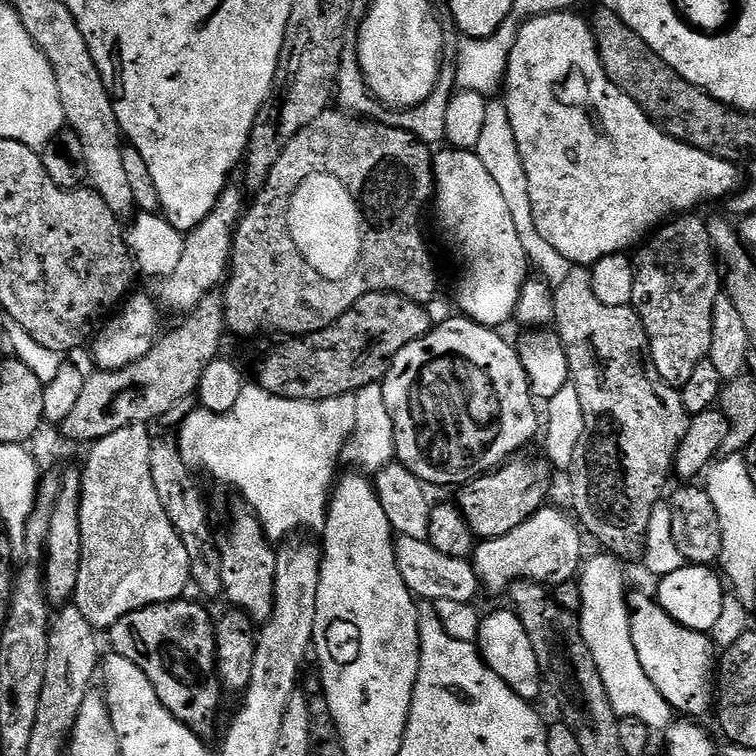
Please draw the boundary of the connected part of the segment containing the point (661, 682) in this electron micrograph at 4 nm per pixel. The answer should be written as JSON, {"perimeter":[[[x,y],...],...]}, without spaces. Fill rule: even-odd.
{"perimeter":[[[644,592],[627,593],[628,611],[632,617],[632,637],[634,638],[634,650],[638,650],[638,662],[642,662],[642,670],[646,670],[646,678],[654,682],[658,694],[666,698],[666,702],[681,717],[704,718],[710,712],[710,705],[714,700],[714,688],[708,685],[708,679],[714,676],[714,645],[703,632],[695,632],[686,626],[682,626],[674,618],[670,618],[651,595]]]}

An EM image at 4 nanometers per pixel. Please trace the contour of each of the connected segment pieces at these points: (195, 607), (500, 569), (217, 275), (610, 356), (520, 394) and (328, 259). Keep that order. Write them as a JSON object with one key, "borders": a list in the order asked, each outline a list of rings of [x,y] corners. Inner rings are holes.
{"borders":[[[[184,599],[151,604],[118,618],[118,622],[107,629],[106,636],[115,655],[134,662],[134,666],[150,678],[150,686],[154,686],[154,694],[158,694],[162,706],[197,736],[208,738],[212,719],[220,708],[222,685],[216,675],[214,620],[208,617],[203,606],[203,603]]],[[[545,506],[539,508],[529,520],[522,522],[518,530],[502,534],[502,538],[479,541],[474,548],[474,567],[479,587],[484,592],[503,593],[521,580],[534,580],[538,584],[555,586],[573,579],[582,567],[582,532],[573,517],[568,516],[563,516],[556,508]]],[[[229,186],[217,198],[214,210],[208,217],[185,235],[178,266],[174,266],[174,270],[170,270],[170,274],[159,281],[158,304],[161,309],[169,308],[172,312],[187,314],[199,306],[202,298],[209,296],[216,283],[219,285],[227,277],[232,258],[232,236],[236,233],[237,223],[245,207],[246,200],[243,200],[239,190]]],[[[576,266],[568,271],[554,288],[554,331],[566,350],[570,383],[577,388],[585,415],[585,432],[574,450],[570,467],[572,504],[576,507],[574,516],[579,527],[587,535],[589,532],[604,547],[601,549],[605,553],[624,562],[639,561],[644,554],[651,508],[661,495],[660,487],[667,482],[668,475],[673,475],[676,451],[688,432],[690,415],[679,391],[661,380],[650,367],[646,355],[648,335],[635,308],[605,306],[594,295],[592,276],[587,267]]],[[[459,319],[437,323],[425,336],[398,350],[382,381],[386,410],[393,418],[395,459],[428,486],[459,486],[481,470],[499,468],[508,457],[527,449],[524,447],[538,436],[537,405],[519,351],[513,345],[511,348],[497,329]]],[[[311,175],[310,178],[304,179],[297,185],[296,192],[292,195],[288,205],[287,224],[292,241],[302,254],[304,261],[308,265],[314,264],[322,274],[332,276],[332,278],[342,276],[354,262],[356,250],[358,250],[358,239],[363,235],[362,217],[353,196],[346,190],[345,184],[333,175]]]]}

